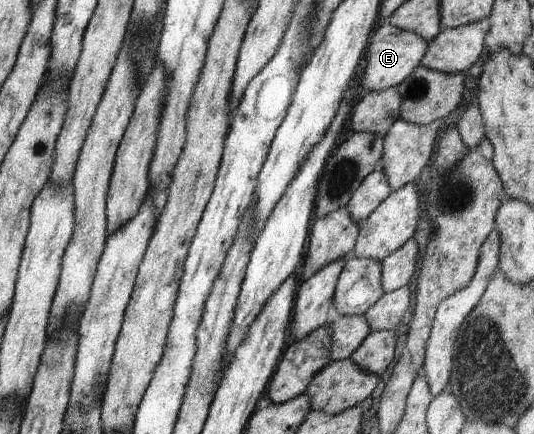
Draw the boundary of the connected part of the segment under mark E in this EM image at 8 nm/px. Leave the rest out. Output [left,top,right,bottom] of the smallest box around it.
[361,24,428,92]

